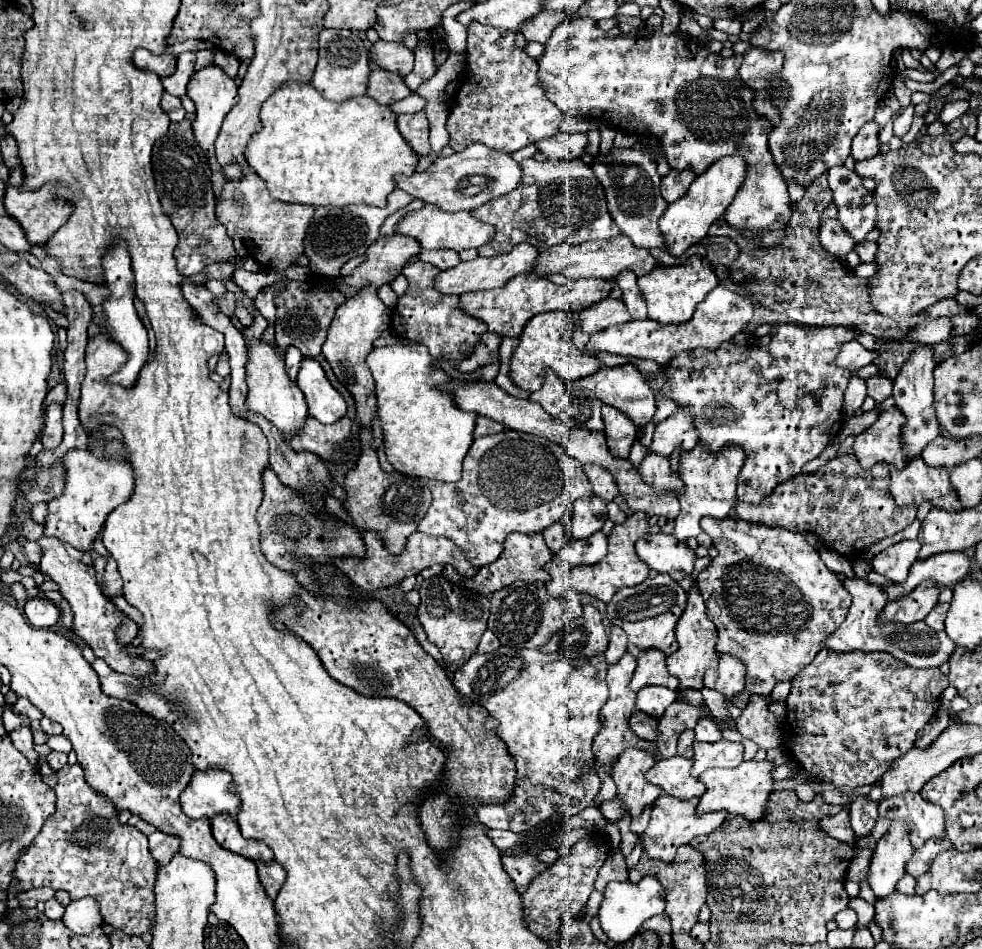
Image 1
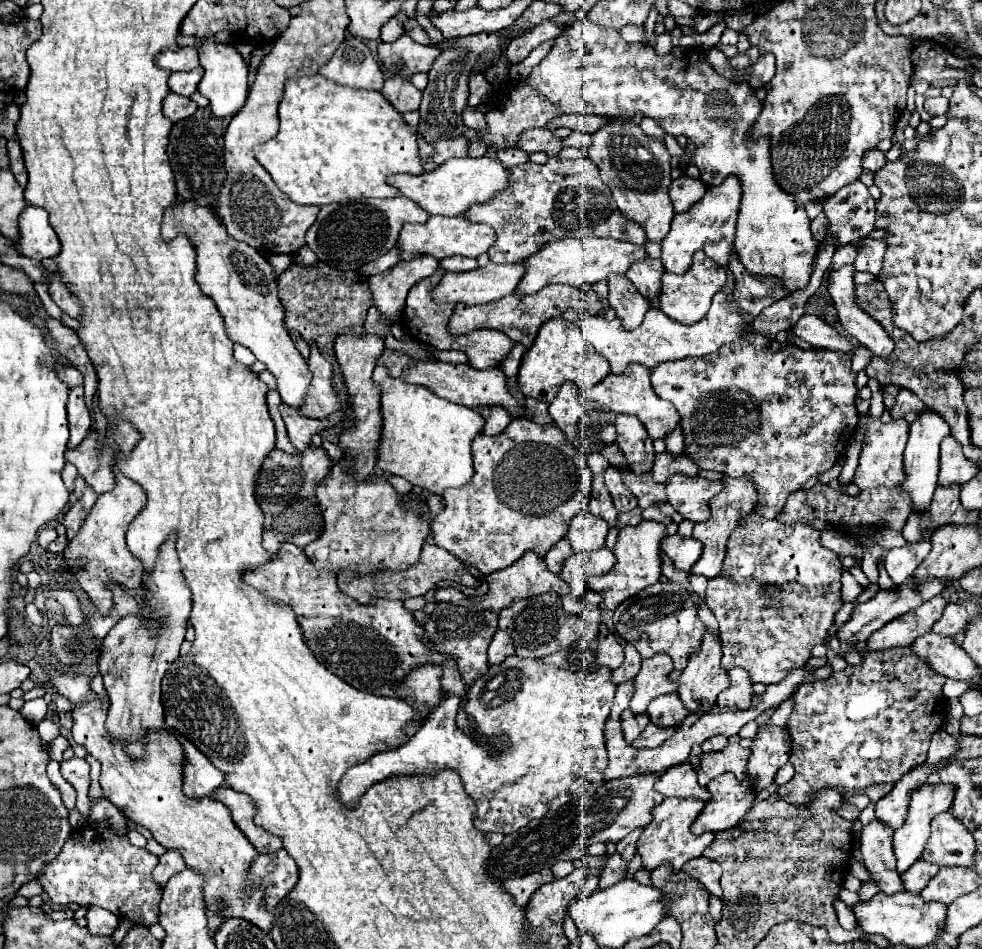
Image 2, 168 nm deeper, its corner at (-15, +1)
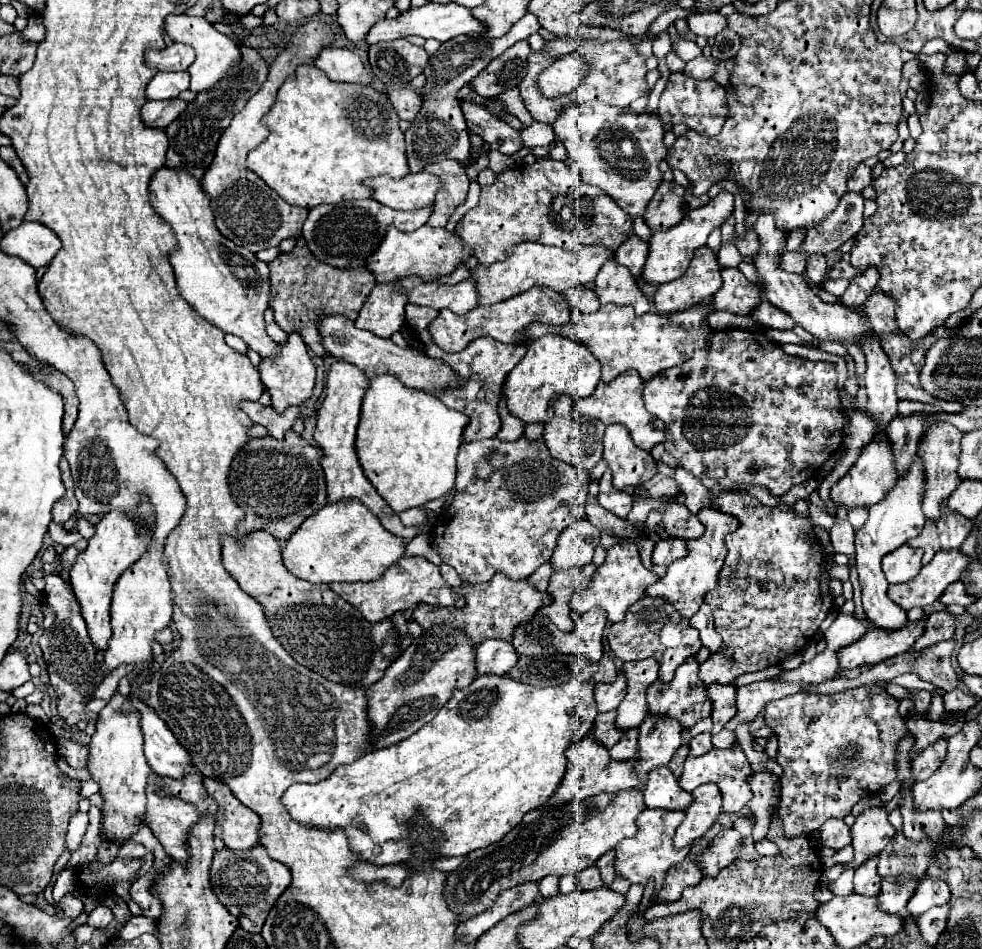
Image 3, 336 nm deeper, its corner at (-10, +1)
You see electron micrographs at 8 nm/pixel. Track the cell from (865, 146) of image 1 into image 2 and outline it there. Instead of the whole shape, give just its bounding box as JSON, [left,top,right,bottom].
[862,150,886,172]

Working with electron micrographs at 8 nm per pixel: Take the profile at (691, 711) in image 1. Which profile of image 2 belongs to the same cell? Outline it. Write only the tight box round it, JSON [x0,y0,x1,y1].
[632,724,678,748]

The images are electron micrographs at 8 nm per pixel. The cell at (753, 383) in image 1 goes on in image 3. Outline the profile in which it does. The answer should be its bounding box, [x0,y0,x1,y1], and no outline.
[643,328,845,496]

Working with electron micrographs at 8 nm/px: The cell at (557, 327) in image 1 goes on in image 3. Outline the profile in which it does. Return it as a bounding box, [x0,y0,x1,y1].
[503,334,601,424]

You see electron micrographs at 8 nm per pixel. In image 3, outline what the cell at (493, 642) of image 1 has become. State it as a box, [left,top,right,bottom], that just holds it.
[475,640,517,674]

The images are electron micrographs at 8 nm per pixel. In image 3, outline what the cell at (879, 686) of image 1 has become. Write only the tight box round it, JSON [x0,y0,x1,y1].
[765,684,907,838]

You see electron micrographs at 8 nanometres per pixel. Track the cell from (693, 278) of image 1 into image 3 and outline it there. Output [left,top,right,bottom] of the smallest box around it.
[655,246,721,314]

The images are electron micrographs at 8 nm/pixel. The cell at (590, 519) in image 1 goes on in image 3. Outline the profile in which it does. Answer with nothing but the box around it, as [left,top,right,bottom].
[549,520,599,570]

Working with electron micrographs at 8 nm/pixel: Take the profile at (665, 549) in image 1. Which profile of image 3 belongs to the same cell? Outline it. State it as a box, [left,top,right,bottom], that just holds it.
[651,540,687,566]

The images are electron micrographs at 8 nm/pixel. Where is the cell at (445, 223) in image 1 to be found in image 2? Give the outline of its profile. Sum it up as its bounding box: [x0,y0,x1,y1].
[400,216,496,260]

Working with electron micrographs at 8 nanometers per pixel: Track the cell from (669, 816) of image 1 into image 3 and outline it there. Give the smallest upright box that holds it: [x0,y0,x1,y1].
[615,808,689,890]

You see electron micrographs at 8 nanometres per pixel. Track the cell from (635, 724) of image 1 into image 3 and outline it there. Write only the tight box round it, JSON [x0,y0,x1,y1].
[593,712,623,748]

